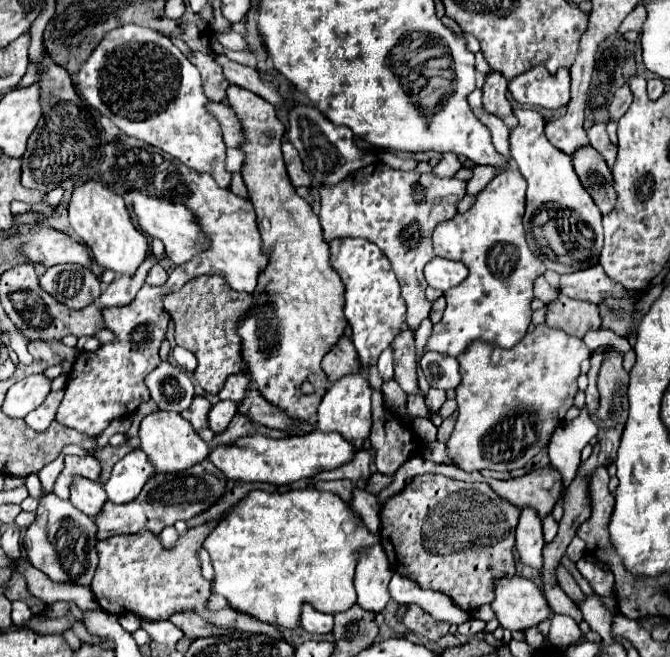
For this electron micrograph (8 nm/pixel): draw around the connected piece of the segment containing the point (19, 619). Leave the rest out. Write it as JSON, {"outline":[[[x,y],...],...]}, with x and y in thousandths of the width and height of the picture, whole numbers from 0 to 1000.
{"outline":[[[22,915],[22,918],[19,918],[19,948],[22,948],[25,954],[31,954],[43,939],[46,939],[46,927],[43,927],[37,918]]]}

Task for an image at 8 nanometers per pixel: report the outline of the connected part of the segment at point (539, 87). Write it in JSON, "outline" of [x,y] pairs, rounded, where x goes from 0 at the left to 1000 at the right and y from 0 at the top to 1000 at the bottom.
{"outline":[[[796,102],[793,108],[766,120],[760,126],[760,139],[778,160],[834,166],[843,163],[852,151],[849,123],[849,105],[834,105],[825,117],[816,114],[810,102]]]}

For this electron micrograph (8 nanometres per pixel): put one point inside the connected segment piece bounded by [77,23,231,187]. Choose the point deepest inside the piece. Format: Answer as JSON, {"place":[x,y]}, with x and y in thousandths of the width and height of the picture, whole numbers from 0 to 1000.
{"place":[203,117]}

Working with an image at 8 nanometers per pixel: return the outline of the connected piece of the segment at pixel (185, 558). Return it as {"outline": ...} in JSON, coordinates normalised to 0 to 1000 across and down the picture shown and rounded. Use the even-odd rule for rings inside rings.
{"outline":[[[333,787],[309,790],[303,799],[282,802],[273,814],[267,814],[267,826],[261,826],[261,833],[252,836],[243,833],[237,826],[237,817],[225,808],[204,808],[201,814],[175,814],[148,823],[148,860],[136,887],[136,900],[142,903],[151,927],[172,936],[193,930],[219,945],[243,945],[264,930],[288,930],[327,954],[345,954],[369,963],[393,963],[416,973],[419,963],[410,954],[381,945],[372,936],[348,930],[345,924],[336,924],[324,933],[309,930],[306,921],[315,906],[315,887],[306,884],[300,875],[300,857],[294,842],[303,830],[303,820],[312,814],[315,802],[327,796],[327,790]]]}

